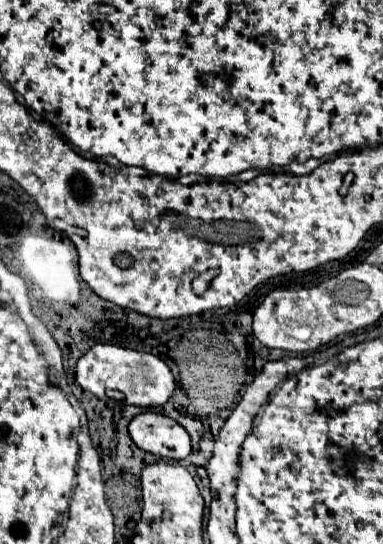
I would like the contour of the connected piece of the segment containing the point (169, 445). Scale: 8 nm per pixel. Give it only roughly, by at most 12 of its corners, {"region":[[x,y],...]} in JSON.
{"region":[[136,416],[138,448],[166,460],[192,454],[188,432],[168,416]]}

